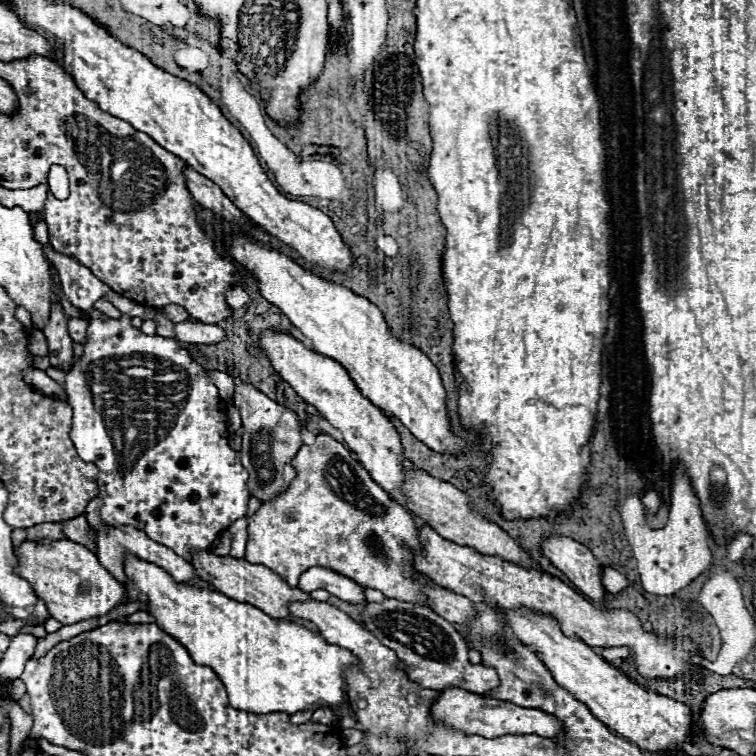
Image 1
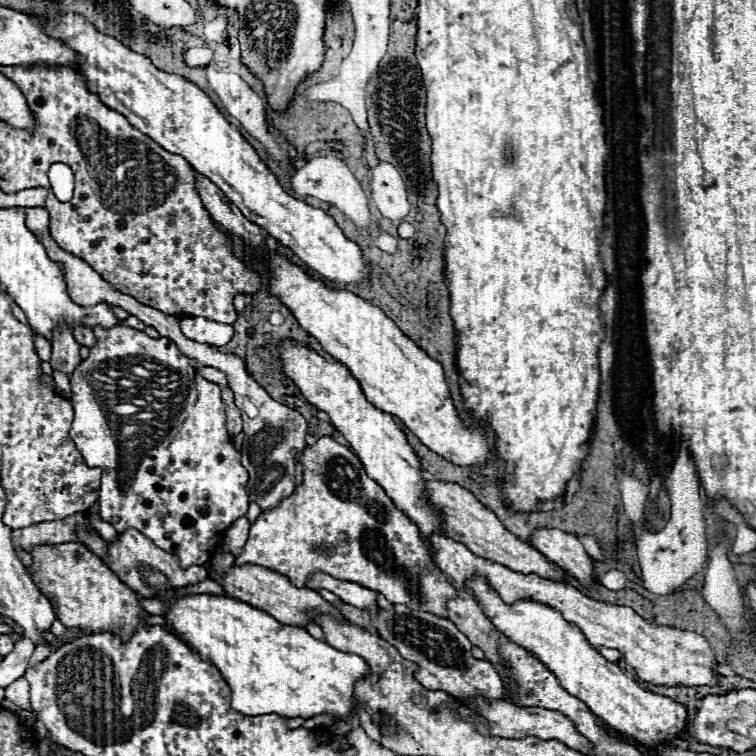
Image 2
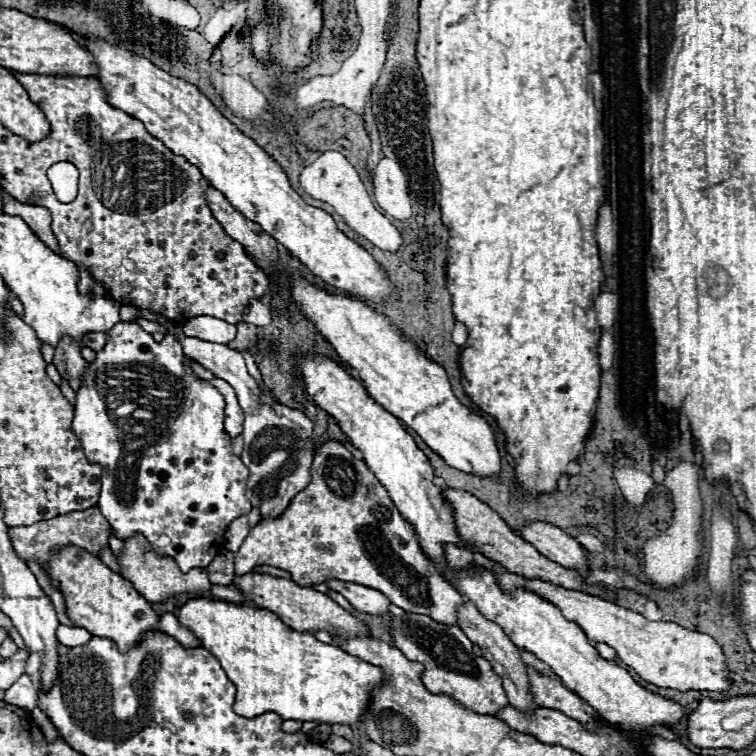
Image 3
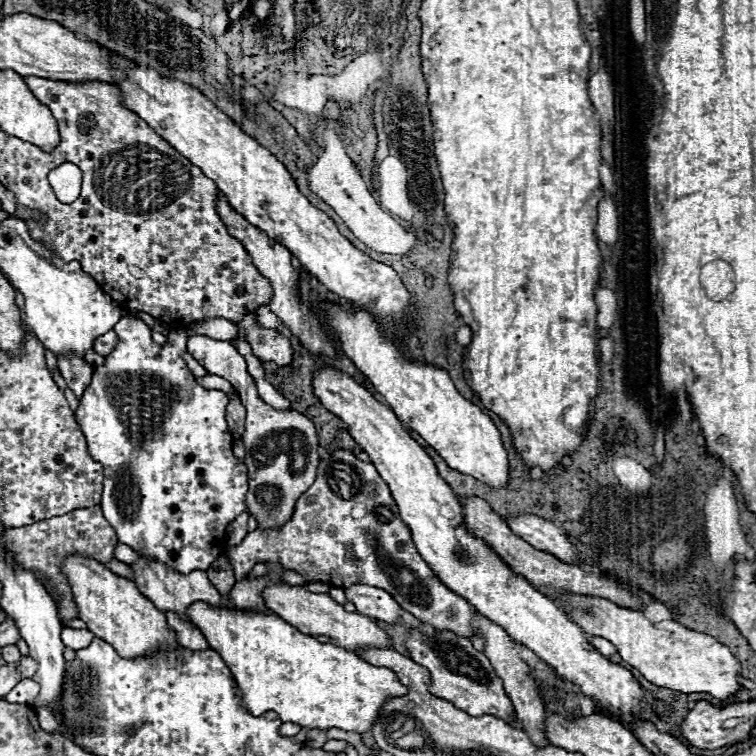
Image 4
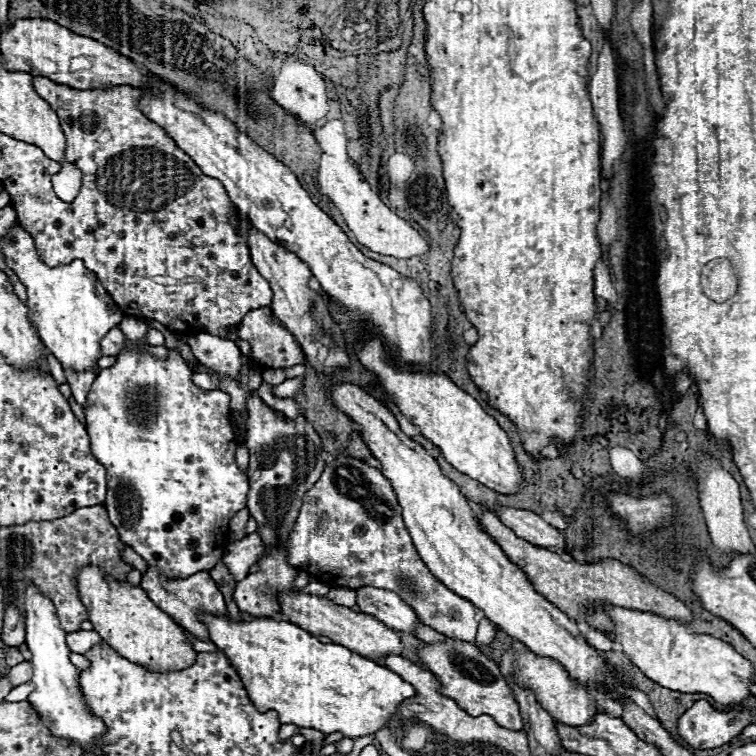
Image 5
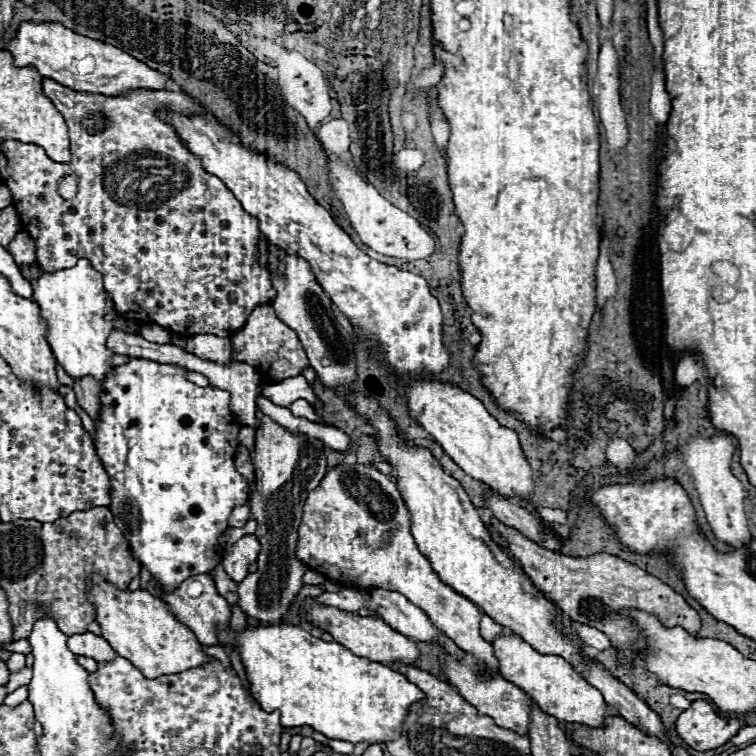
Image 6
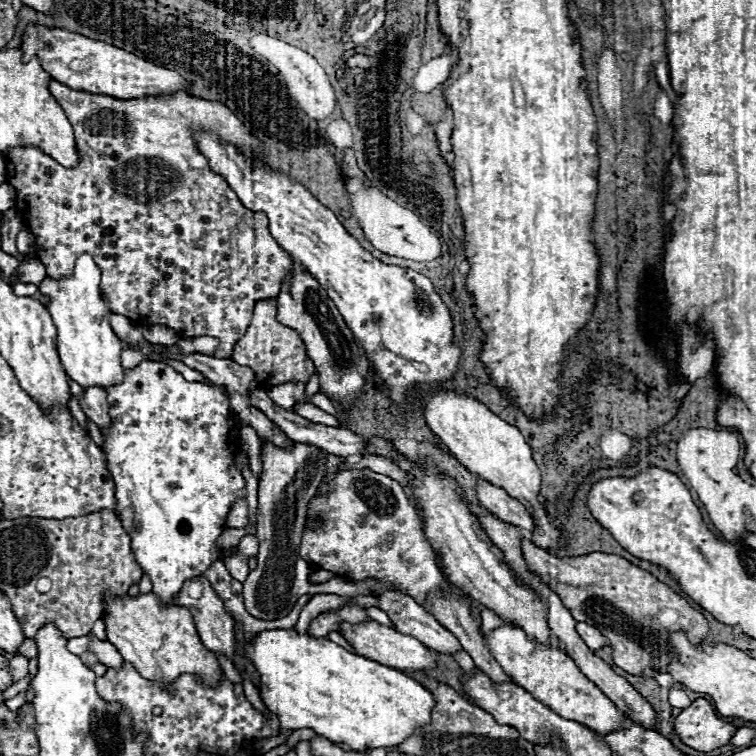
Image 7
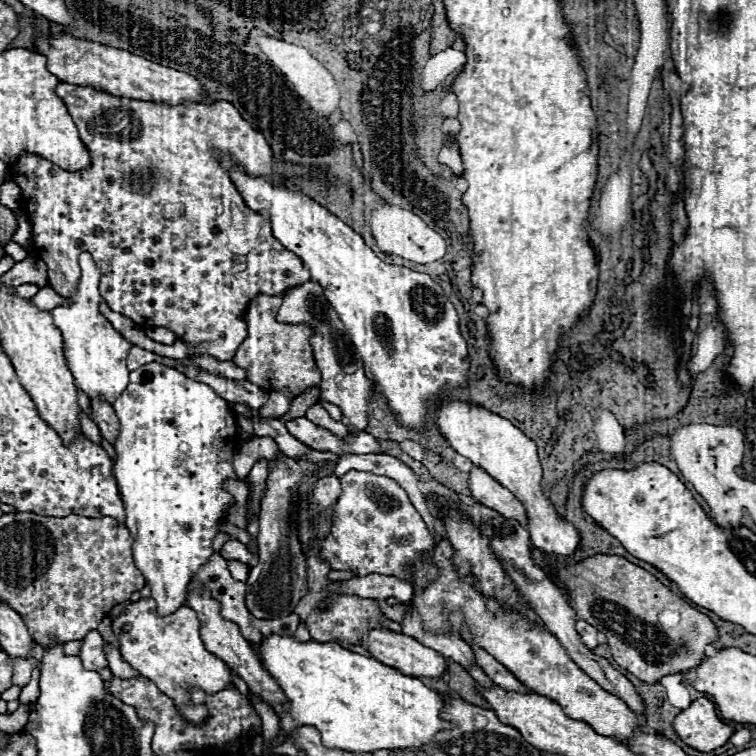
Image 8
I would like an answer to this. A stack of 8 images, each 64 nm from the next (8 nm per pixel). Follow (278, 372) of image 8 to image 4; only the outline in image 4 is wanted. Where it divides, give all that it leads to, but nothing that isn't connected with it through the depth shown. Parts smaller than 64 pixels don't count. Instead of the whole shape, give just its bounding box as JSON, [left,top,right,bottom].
[238,314,292,366]

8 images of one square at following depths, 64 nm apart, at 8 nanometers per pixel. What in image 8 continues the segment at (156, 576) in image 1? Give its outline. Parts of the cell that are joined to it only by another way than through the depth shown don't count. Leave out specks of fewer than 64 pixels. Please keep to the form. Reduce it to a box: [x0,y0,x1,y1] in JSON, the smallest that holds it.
[254,634,452,754]

